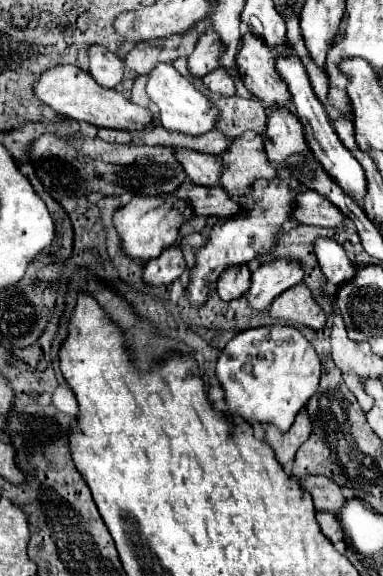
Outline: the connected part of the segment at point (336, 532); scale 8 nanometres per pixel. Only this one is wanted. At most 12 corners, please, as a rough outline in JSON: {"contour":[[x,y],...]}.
{"contour":[[317,513],[323,535],[337,543],[343,539],[341,525],[333,513]]}

